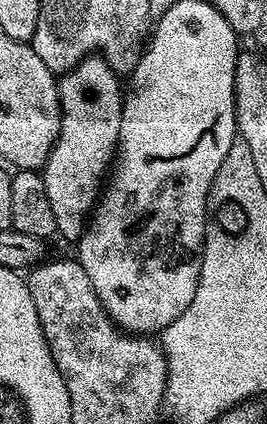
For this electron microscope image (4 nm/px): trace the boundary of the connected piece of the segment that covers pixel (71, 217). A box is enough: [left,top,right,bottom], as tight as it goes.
[41,54,125,242]

